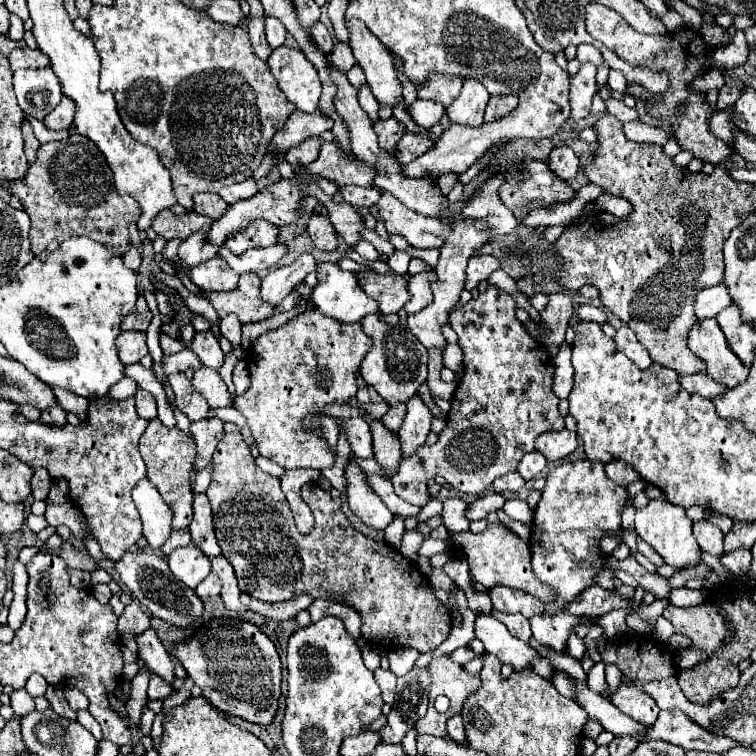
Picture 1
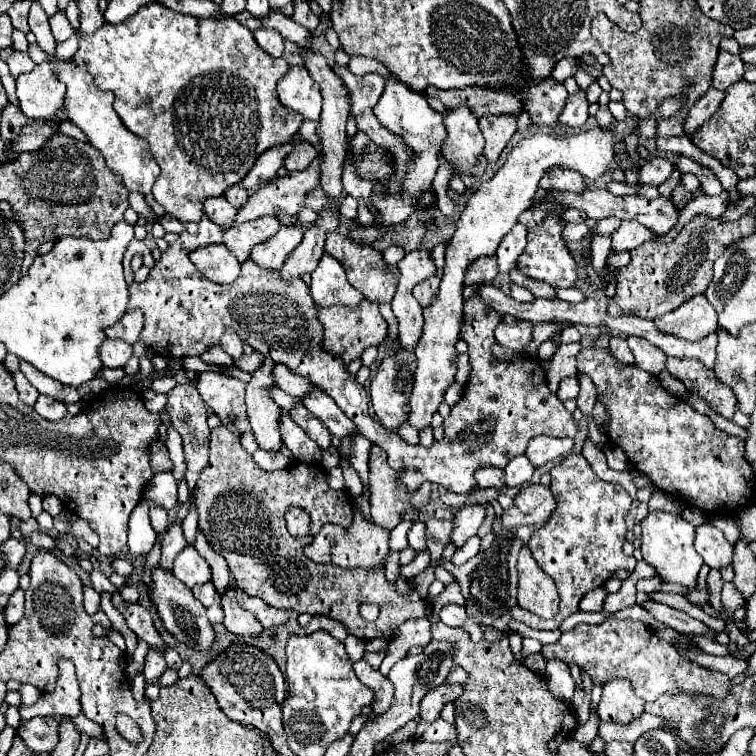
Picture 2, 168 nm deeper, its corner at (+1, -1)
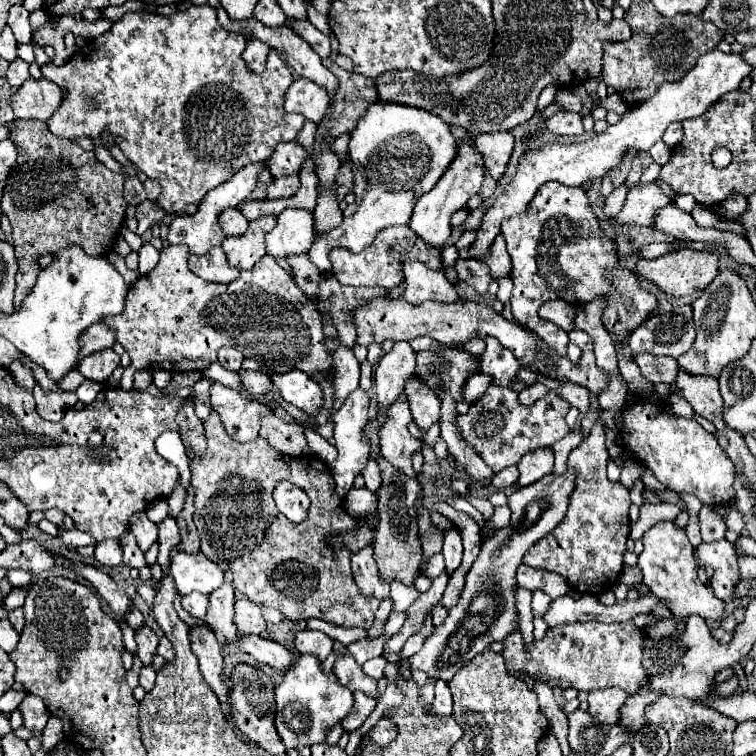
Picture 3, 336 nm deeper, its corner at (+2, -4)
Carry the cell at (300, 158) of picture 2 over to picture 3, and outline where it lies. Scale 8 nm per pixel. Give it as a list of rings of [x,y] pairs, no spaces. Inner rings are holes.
[[[291,141],[275,145],[275,153],[265,161],[265,165],[273,177],[287,177],[287,175],[297,175],[305,159],[307,151],[297,141]]]

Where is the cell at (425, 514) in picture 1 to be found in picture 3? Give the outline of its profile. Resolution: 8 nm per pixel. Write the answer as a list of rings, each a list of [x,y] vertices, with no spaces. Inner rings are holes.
[[[451,529],[451,531],[445,533],[443,555],[445,555],[445,563],[447,563],[447,573],[449,573],[449,577],[451,577],[453,571],[459,569],[461,557],[463,557],[463,545],[461,545],[461,535],[459,535],[459,531]]]

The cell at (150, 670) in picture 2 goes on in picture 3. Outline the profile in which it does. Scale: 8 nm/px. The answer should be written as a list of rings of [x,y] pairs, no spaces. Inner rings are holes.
[[[141,625],[139,629],[135,629],[135,641],[137,641],[141,663],[149,665],[153,661],[155,649],[157,649],[157,641],[159,641],[157,635],[147,625]]]

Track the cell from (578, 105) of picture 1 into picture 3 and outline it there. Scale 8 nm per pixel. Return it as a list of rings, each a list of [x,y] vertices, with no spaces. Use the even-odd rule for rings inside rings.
[[[559,111],[553,117],[547,117],[545,125],[553,135],[561,135],[561,137],[579,137],[585,133],[579,113]]]

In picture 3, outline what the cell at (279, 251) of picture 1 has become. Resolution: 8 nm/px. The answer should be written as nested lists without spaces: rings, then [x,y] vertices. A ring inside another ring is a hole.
[[[291,207],[279,213],[275,229],[269,231],[265,237],[267,253],[273,257],[307,253],[313,241],[315,241],[313,211]]]

